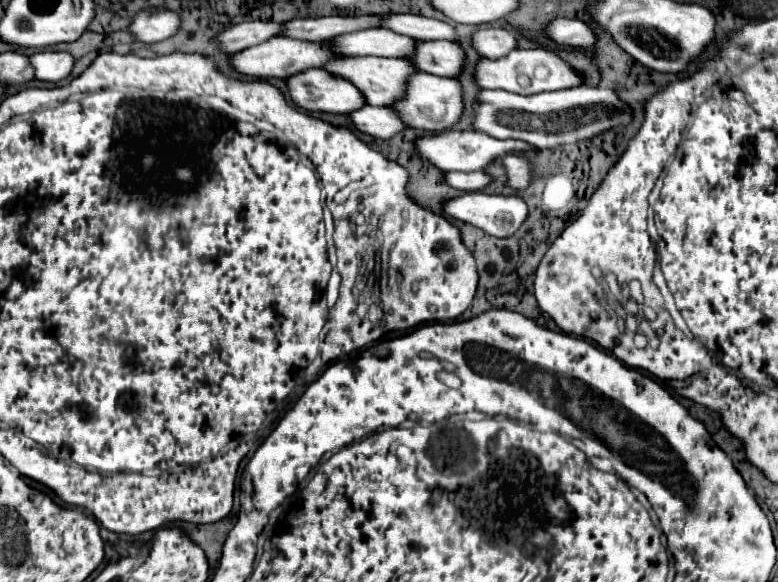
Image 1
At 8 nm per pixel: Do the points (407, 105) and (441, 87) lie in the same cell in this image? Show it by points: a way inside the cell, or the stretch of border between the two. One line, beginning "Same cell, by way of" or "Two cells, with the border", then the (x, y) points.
Same cell, by way of (425, 98)

